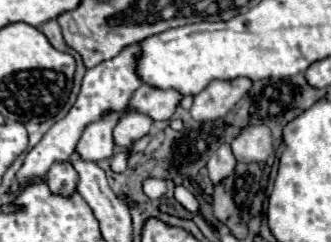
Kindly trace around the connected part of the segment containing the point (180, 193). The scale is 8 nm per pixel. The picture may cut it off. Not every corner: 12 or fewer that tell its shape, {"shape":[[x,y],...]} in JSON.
{"shape":[[183,184],[175,186],[175,200],[189,212],[197,212],[195,196]]}

